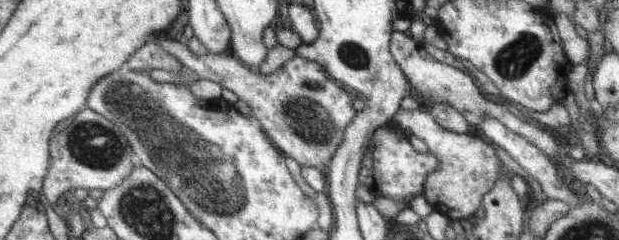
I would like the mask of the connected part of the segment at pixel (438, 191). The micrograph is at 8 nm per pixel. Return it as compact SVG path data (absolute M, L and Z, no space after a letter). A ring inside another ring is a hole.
M399 108L398 113L391 119L398 127L410 129L417 138L420 138L428 146L428 150L438 161L440 168L432 171L424 185L424 197L432 205L434 210L440 211L452 219L459 221L476 213L476 209L482 203L482 197L496 185L496 180L502 173L500 158L496 155L494 147L477 136L459 134L444 128L427 110L404 110Z

